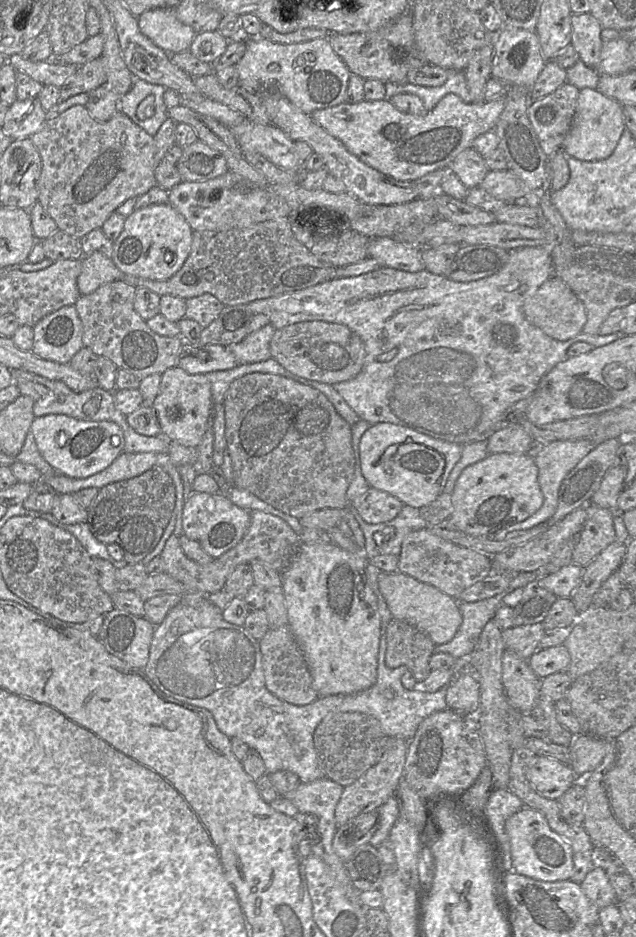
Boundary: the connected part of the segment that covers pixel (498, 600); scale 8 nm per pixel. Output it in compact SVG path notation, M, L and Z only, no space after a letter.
M504 592L475 602L458 602L462 623L453 639L436 645L434 653L447 653L455 659L470 656L487 622L494 618L495 611L502 604Z

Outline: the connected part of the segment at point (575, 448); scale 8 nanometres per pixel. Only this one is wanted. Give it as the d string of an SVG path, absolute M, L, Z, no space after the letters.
M588 438L577 440L556 440L546 443L542 451L534 458L536 466L538 467L538 482L544 497L543 504L527 519L502 528L492 534L491 537L495 540L502 540L509 533L533 528L552 517L558 506L558 494L562 481L566 475L596 447L596 444L597 443Z

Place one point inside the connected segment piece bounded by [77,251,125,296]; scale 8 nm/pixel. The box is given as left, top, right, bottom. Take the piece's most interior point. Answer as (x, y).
(97, 269)

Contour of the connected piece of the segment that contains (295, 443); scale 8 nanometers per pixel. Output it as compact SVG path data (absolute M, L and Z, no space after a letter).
M255 372L231 383L224 407L227 450L237 488L297 519L325 508L350 506L346 492L355 470L351 425L337 413L323 393L280 375Z

